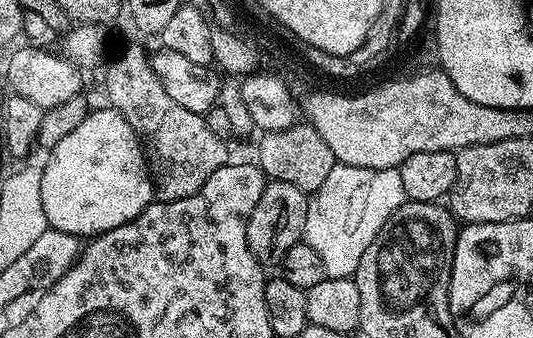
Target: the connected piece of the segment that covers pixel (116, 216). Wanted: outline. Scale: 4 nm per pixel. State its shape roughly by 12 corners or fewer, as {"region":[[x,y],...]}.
{"region":[[93,110],[39,176],[53,231],[95,237],[154,199],[145,148]]}

